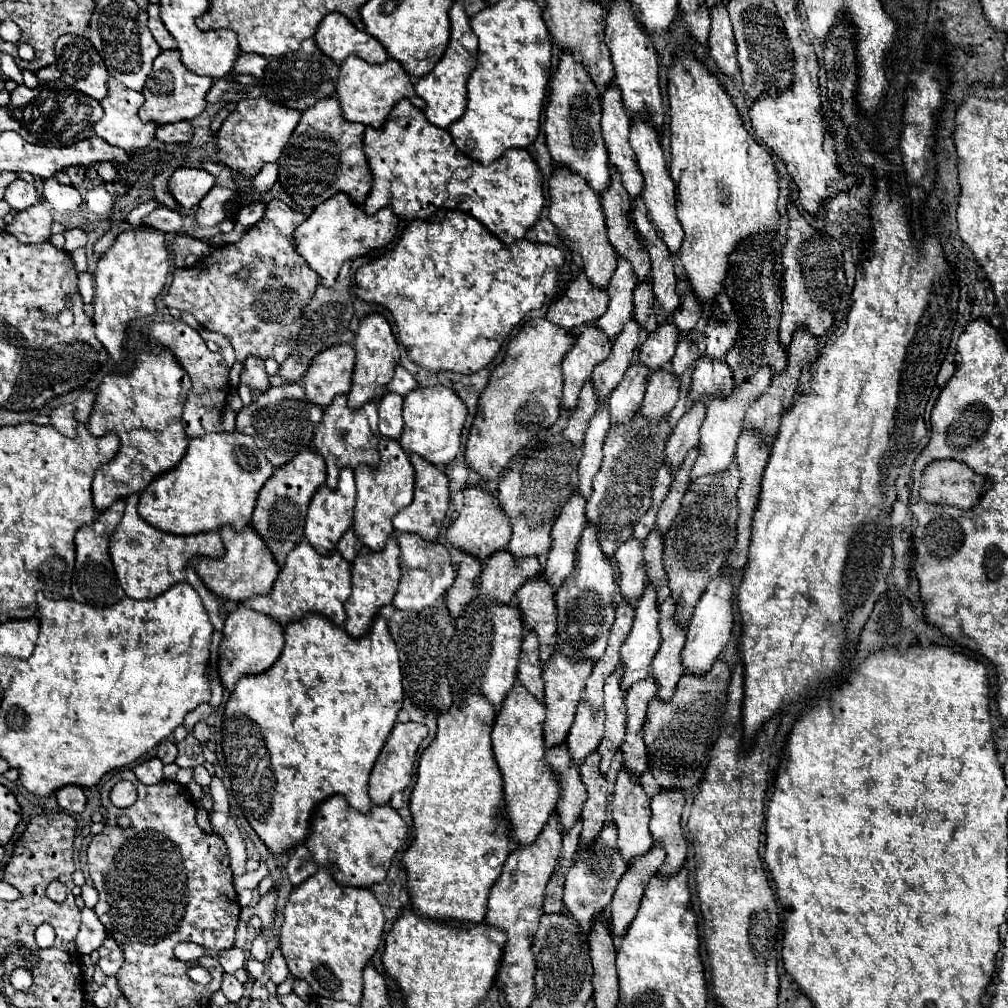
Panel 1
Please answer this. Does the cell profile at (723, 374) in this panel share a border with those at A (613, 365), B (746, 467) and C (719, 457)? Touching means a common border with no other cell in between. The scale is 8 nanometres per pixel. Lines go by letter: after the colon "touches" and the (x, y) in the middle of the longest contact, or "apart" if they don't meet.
A: apart
B: apart
C: touches (723, 394)

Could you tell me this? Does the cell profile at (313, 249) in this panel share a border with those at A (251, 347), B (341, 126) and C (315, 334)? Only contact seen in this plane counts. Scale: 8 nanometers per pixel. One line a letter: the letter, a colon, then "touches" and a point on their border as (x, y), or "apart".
A: touches (300, 255)
B: touches (341, 193)
C: touches (336, 277)

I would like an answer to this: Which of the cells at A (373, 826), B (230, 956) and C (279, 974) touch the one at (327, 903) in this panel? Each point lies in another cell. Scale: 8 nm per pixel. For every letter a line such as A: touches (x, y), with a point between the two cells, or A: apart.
A: touches (338, 883)
B: apart
C: touches (284, 960)

